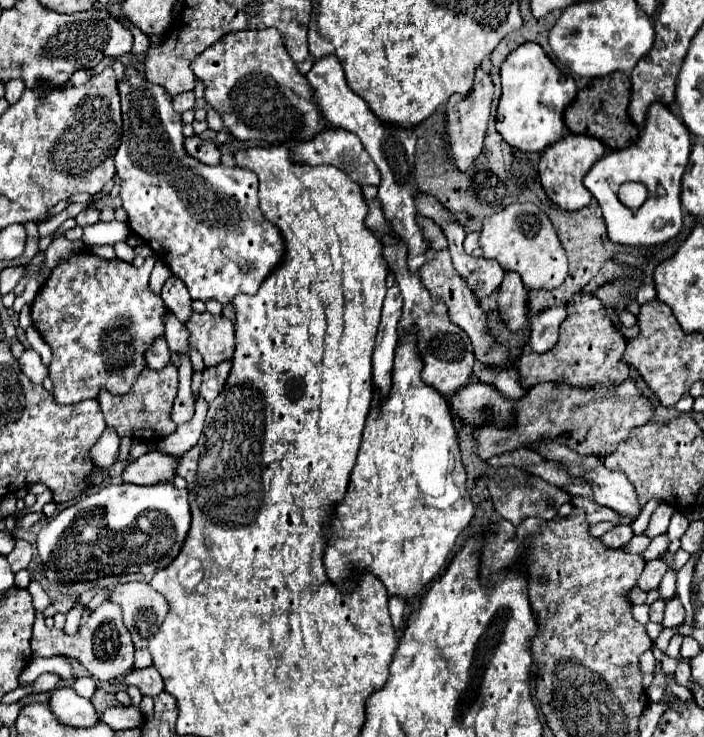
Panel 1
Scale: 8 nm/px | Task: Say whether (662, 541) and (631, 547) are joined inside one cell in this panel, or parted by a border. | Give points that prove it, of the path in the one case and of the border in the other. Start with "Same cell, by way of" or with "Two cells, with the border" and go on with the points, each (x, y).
Two cells, with the border (641, 554), (650, 545), (650, 541)

